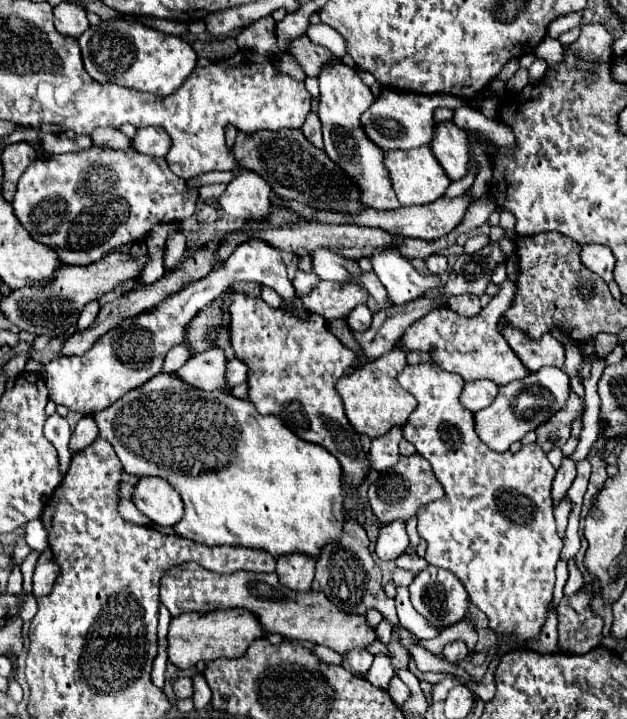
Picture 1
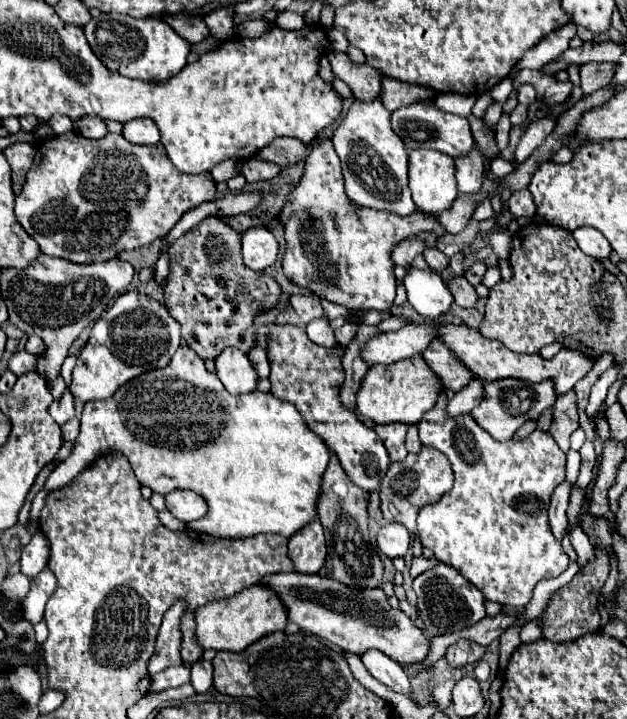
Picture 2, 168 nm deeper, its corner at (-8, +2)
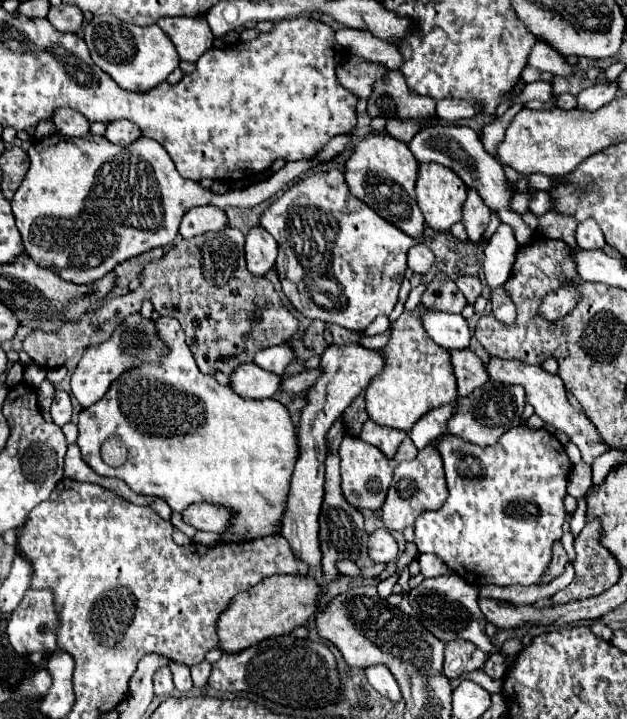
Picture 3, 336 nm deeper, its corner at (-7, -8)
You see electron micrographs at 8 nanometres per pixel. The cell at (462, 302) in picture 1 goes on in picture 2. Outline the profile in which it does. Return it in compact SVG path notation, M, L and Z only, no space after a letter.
M456 276L456 278L448 280L448 288L450 288L452 296L454 296L454 302L460 308L476 308L478 294L476 294L474 286L464 276Z

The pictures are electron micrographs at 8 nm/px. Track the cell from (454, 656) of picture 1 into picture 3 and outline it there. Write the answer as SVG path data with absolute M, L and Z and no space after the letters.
M455 640L455 642L445 644L445 668L443 670L449 680L457 680L465 672L483 668L485 660L487 660L487 654L471 646L471 642Z

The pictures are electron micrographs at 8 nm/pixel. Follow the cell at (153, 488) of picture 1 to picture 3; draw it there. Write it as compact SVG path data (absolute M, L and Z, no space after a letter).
M211 502L191 504L183 512L183 520L197 530L221 534L231 526L231 510L227 510L227 506L215 506Z

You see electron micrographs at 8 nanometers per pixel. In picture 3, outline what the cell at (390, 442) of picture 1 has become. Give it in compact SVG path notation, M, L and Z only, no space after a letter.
M367 420L363 424L363 430L359 434L361 440L377 446L389 460L393 460L399 444L403 442L405 436L407 436L407 432L403 432L403 430L391 430L387 426L379 426L379 424L371 422L371 420Z

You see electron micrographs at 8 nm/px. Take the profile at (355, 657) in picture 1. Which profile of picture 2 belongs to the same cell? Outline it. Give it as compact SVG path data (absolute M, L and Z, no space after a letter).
M368 650L368 652L364 652L360 658L362 658L366 670L368 670L376 680L380 680L382 684L386 684L386 686L392 688L394 692L412 698L410 680L408 680L408 676L402 672L402 666L400 666L398 662L394 662L390 656L382 654L380 650Z

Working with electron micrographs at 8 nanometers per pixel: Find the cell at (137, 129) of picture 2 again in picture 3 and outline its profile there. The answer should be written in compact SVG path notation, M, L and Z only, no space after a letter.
M115 120L115 122L109 122L107 124L107 130L105 130L103 136L107 136L107 140L113 142L113 144L129 146L131 142L135 142L135 138L141 136L141 130L133 122Z

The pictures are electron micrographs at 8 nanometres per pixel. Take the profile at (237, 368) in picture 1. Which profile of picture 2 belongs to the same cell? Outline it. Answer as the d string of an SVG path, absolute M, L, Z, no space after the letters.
M252 348L252 350L248 352L248 358L250 358L252 366L256 368L258 376L260 376L260 378L268 378L268 374L270 374L270 366L268 366L266 350L264 350L264 348Z

